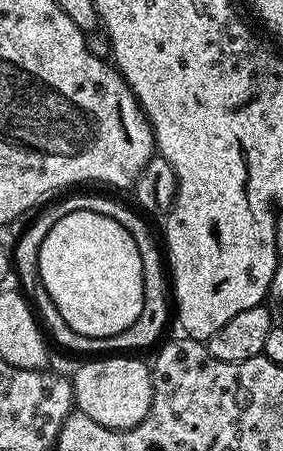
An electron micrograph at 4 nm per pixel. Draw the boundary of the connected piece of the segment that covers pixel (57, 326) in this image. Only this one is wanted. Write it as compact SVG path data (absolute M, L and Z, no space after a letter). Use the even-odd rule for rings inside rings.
M85 191L76 192L79 194L76 195L74 201L65 200L59 207L60 212L70 213L74 209L78 209L79 211L95 211L99 215L107 215L107 219L115 219L115 223L119 223L119 227L123 227L127 231L127 235L131 235L131 239L135 239L135 247L139 247L139 259L143 259L143 271L149 275L145 278L143 311L139 315L139 319L135 319L135 323L131 323L131 327L127 327L127 331L123 331L120 337L88 337L87 335L79 335L75 331L71 331L71 327L67 327L63 315L59 315L55 303L51 303L51 299L45 294L44 289L34 288L34 293L31 293L32 304L47 330L48 336L52 340L54 337L59 344L66 345L67 348L74 349L77 353L85 353L81 355L113 355L120 350L117 349L120 345L125 348L122 349L125 351L141 351L137 349L145 349L148 345L153 344L156 346L162 340L161 332L164 331L165 324L171 321L171 285L166 278L165 281L161 278L167 273L167 261L163 256L162 246L159 244L158 238L157 241L153 238L153 233L149 230L149 225L144 221L145 217L140 212L137 212L138 214L132 213L127 206L120 205L119 202L112 201L109 197L96 197L93 193L81 192ZM153 273L159 277L153 277Z

